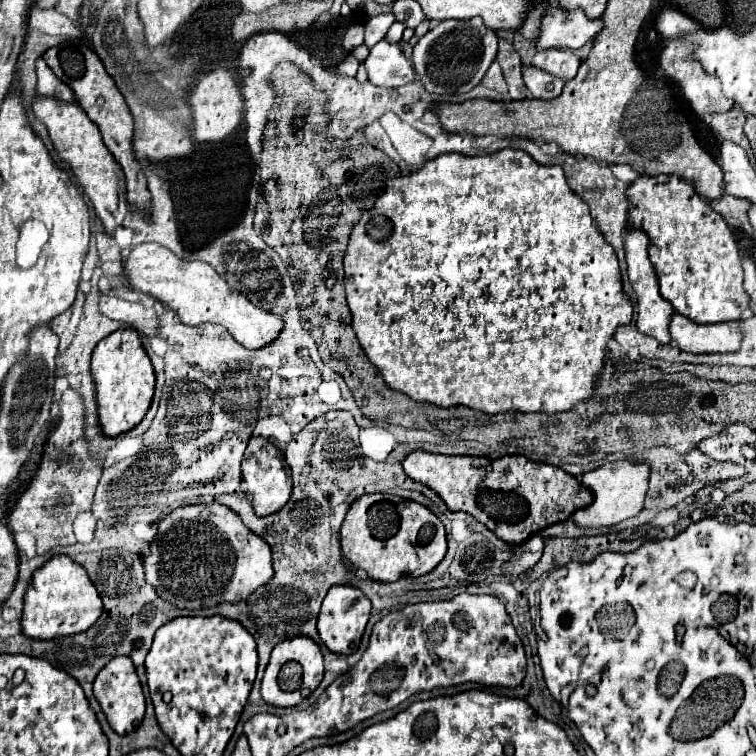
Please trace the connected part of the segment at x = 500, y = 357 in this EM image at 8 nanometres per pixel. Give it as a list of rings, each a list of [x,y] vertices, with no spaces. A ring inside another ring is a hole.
[[[511,147],[481,157],[443,153],[409,175],[389,179],[373,209],[365,211],[351,231],[345,253],[345,289],[361,349],[381,371],[391,389],[401,391],[415,401],[433,403],[437,407],[465,405],[473,411],[483,411],[489,415],[511,409],[527,413],[559,413],[569,411],[579,401],[591,397],[595,379],[603,367],[607,341],[613,337],[615,329],[619,325],[627,325],[633,315],[631,301],[623,291],[617,255],[597,231],[587,203],[567,185],[563,169],[559,165],[539,165],[529,153]]]

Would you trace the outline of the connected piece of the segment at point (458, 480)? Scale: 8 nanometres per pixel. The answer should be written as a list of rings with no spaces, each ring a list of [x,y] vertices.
[[[413,451],[403,459],[403,469],[411,479],[437,491],[449,511],[465,511],[503,541],[517,545],[527,541],[533,533],[569,519],[575,511],[593,501],[593,493],[573,475],[523,455],[505,455],[487,461],[485,457],[449,457]]]

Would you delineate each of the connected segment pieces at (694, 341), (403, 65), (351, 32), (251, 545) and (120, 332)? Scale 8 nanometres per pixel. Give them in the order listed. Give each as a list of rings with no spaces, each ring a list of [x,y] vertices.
[[[679,313],[671,319],[671,335],[679,349],[689,353],[735,353],[741,349],[741,321],[719,325],[693,323]]]
[[[381,39],[365,59],[369,81],[381,87],[399,87],[417,79],[413,63],[403,55],[399,43]]]
[[[351,25],[343,37],[343,47],[347,51],[353,51],[357,45],[363,43],[363,25]]]
[[[187,505],[169,513],[157,523],[157,535],[151,541],[151,553],[143,557],[145,581],[165,601],[171,601],[179,609],[205,609],[223,601],[239,603],[249,597],[257,587],[265,585],[273,577],[271,547],[251,529],[247,529],[241,517],[225,505]]]
[[[133,327],[117,329],[95,347],[91,373],[97,385],[99,397],[99,419],[107,437],[117,437],[133,429],[145,417],[153,393],[155,393],[155,371],[151,359],[141,343],[141,333]]]

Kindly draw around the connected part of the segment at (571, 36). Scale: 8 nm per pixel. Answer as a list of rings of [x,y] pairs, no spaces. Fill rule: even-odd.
[[[555,9],[543,17],[541,37],[535,43],[535,49],[581,49],[599,35],[599,29],[603,29],[601,17],[589,19],[583,9]]]

